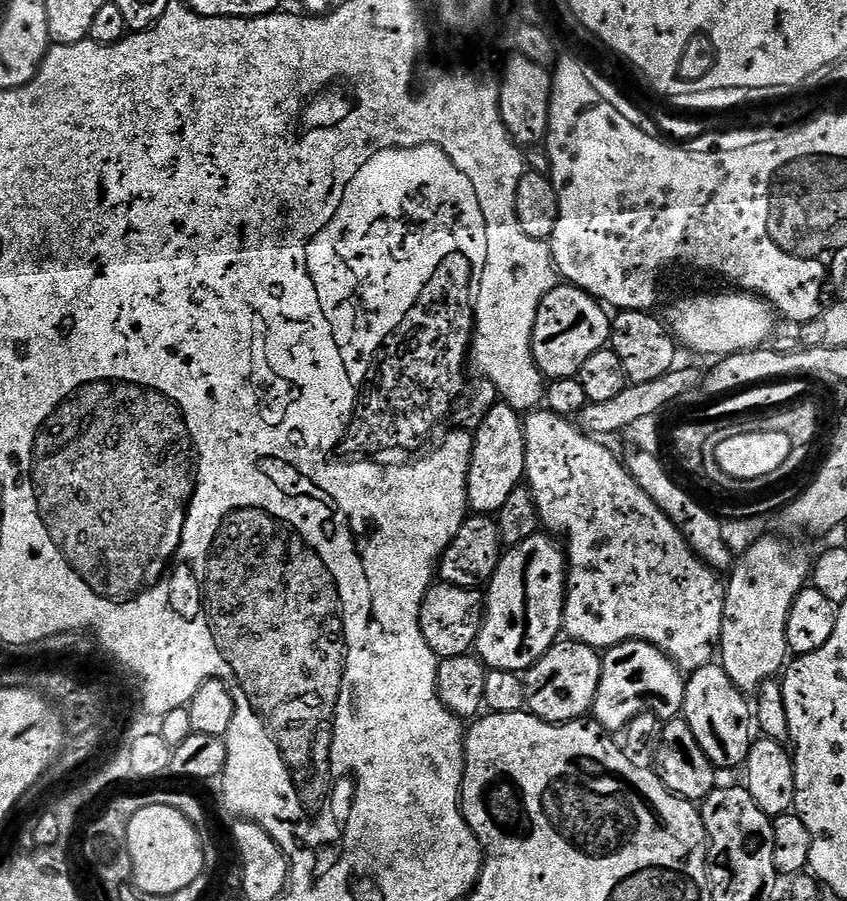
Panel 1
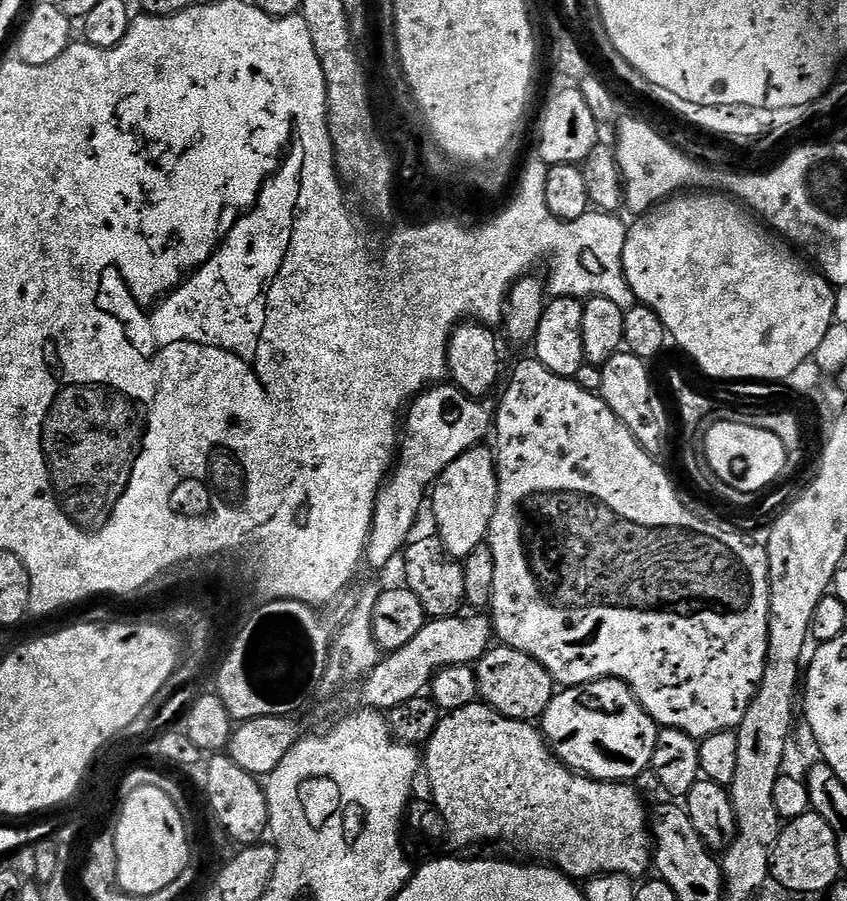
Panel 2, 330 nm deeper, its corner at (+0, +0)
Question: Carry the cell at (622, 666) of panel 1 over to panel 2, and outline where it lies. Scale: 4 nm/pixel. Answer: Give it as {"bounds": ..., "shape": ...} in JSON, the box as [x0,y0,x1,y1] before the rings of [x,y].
{"bounds":[538,679,661,782],"shape":[[[605,679],[557,691],[538,727],[552,753],[565,766],[592,780],[613,782],[636,782],[643,772],[649,771],[661,731],[627,684]]]}

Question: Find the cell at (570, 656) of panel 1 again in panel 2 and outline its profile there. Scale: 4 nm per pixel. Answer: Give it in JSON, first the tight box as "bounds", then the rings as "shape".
{"bounds":[474,647,554,721],"shape":[[[489,647],[482,659],[474,665],[476,691],[479,699],[495,712],[511,720],[539,721],[546,706],[550,706],[554,695],[554,681],[542,665],[534,658],[513,648]]]}

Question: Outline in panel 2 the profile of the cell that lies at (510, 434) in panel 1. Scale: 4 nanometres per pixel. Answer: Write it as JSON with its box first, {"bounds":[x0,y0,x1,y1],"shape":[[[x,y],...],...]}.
{"bounds":[430,446,496,562],"shape":[[[477,446],[470,449],[466,454],[454,458],[446,470],[437,476],[436,483],[430,489],[430,508],[432,504],[432,520],[436,523],[435,535],[438,537],[440,547],[448,553],[451,559],[463,562],[477,546],[485,543],[488,538],[490,518],[496,509],[496,462],[491,447]]]}

